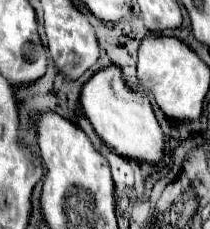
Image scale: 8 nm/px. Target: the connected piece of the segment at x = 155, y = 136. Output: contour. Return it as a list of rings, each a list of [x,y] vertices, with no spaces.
[[[118,66],[104,68],[96,72],[84,86],[80,94],[83,115],[90,120],[96,134],[110,146],[116,154],[136,162],[158,164],[164,156],[164,134],[152,110],[152,104],[144,92],[134,92],[122,78]]]

